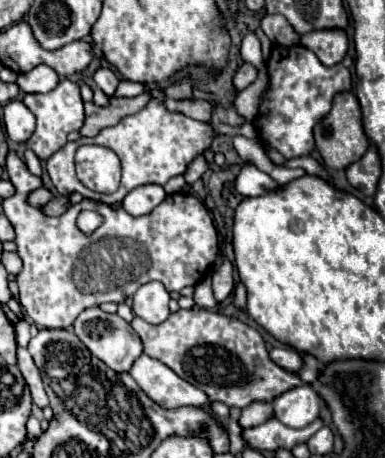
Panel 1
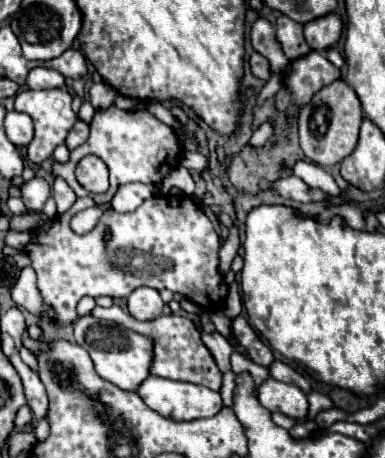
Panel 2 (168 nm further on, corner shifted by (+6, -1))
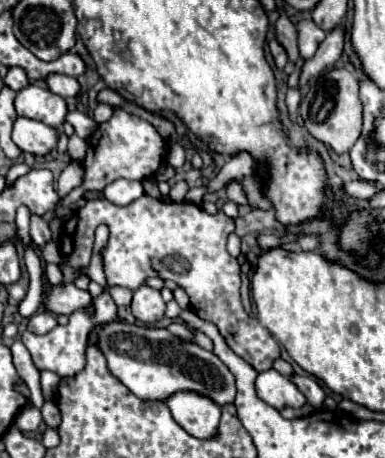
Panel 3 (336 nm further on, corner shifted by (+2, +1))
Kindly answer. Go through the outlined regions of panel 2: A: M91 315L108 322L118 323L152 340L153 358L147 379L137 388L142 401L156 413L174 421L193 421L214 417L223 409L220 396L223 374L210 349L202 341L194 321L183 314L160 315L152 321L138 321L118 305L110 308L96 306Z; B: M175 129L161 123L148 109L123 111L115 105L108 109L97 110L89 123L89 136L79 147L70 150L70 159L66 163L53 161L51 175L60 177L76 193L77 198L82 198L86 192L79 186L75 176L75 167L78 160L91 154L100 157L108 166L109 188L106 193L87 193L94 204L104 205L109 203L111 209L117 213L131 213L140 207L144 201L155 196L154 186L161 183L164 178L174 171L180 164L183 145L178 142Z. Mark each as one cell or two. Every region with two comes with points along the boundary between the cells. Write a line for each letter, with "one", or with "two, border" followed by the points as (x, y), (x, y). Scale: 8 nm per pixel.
A: two, border (149, 374), (157, 374), (165, 378), (185, 382), (194, 382), (219, 392)
B: two, border (153, 187), (144, 182), (122, 184), (115, 191), (110, 203)

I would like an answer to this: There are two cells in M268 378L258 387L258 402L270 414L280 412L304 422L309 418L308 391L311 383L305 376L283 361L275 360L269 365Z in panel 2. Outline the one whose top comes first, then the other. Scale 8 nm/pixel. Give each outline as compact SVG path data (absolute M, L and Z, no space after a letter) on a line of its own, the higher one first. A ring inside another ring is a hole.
M275 360L269 365L268 371L270 372L270 378L276 379L282 383L291 383L296 387L302 389L304 393L311 391L311 383L305 376L295 370L291 365L283 363L283 361Z
M268 378L258 387L257 399L270 414L280 412L290 419L297 419L298 422L309 418L307 394L291 383Z

